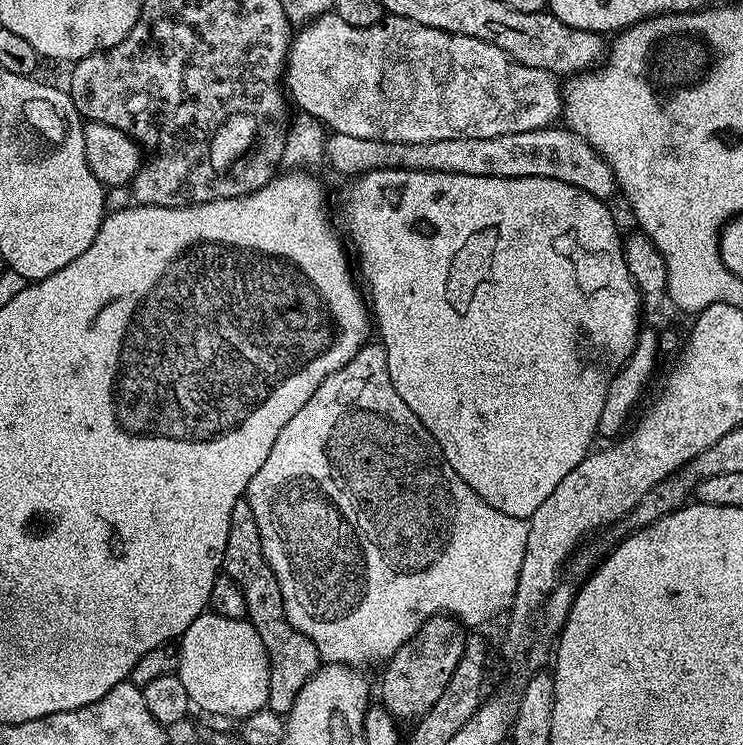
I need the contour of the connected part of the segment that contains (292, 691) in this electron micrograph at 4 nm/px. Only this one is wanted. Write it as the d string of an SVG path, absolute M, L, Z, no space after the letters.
M241 498L230 510L230 534L226 534L226 554L224 555L223 575L234 578L238 586L242 586L242 594L246 594L246 619L258 632L269 656L269 700L267 711L286 714L294 706L294 698L298 698L298 690L310 682L310 678L322 666L322 661L314 642L306 638L286 618L286 610L282 602L282 586L278 586L278 578L274 570L270 570L270 562L266 562L266 554L262 554L262 534L258 534L258 522L254 519L254 510L250 510L250 502Z

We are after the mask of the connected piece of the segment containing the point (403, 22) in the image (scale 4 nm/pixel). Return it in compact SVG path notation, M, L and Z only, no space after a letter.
M333 11L308 21L293 35L282 84L291 103L295 107L297 104L307 117L320 121L325 129L332 131L333 128L334 131L340 132L341 137L382 140L385 144L438 142L442 138L498 138L502 134L522 134L526 130L551 128L562 116L562 88L557 77L551 72L538 70L534 66L522 66L518 61L511 60L505 52L498 50L498 46L490 46L490 42L482 42L478 38L466 38L462 34L450 34L446 30L434 30L430 26L418 26L418 22L410 22L410 18L401 16L385 15L384 19L379 20L374 26L365 28L350 26L350 22L342 22L342 18L338 18Z

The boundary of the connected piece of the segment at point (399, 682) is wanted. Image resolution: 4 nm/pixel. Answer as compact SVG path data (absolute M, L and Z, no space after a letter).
M447 614L432 616L421 624L418 631L393 656L388 657L383 665L385 668L384 677L380 680L380 696L389 714L397 716L392 718L415 722L426 715L434 702L438 702L442 690L446 690L446 682L450 682L450 674L454 674L462 658L465 635L459 620Z

